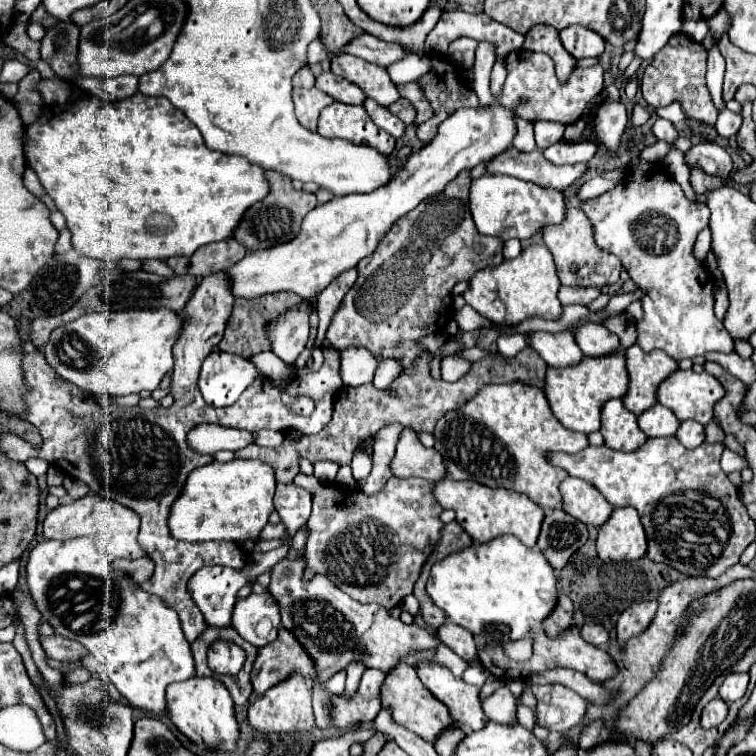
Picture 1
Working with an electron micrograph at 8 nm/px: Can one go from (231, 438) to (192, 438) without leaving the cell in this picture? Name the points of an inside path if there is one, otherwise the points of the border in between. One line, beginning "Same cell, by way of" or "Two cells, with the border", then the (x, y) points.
Same cell, by way of (211, 437)

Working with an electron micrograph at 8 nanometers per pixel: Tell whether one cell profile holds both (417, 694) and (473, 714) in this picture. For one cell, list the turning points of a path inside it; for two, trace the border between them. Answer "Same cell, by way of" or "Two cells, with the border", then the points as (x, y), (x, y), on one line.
Two cells, with the border (415, 668), (421, 683), (449, 708), (451, 717), (456, 719), (461, 727)

